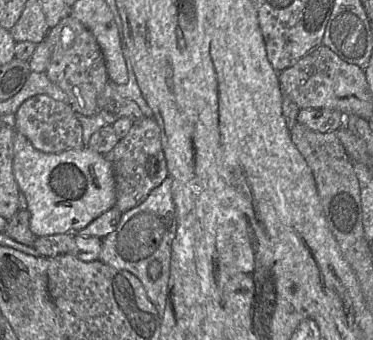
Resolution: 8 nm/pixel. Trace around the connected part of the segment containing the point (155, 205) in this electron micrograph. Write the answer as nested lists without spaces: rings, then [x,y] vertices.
[[[167,177],[140,205],[122,213],[115,230],[101,239],[103,246],[99,257],[104,264],[136,276],[160,318],[168,299],[172,242],[177,232],[171,186],[171,178]]]

